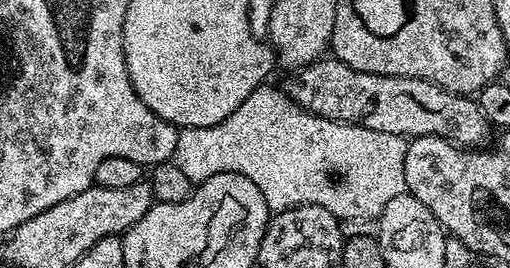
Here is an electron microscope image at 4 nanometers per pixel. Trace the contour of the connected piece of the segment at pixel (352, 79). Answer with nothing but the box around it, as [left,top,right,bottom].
[284,57,492,149]

